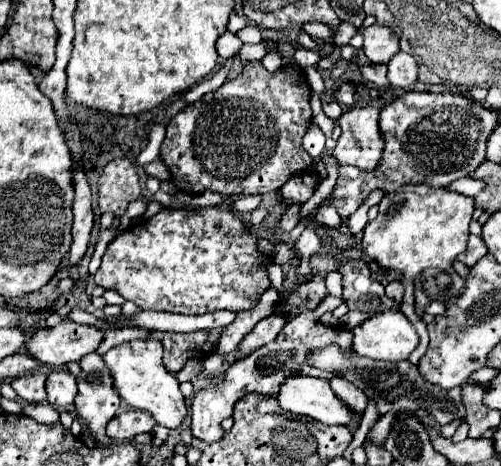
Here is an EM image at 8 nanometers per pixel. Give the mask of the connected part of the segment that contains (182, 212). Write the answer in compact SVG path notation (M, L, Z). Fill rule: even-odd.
M167 207L155 217L141 221L117 235L105 249L103 263L95 273L95 283L103 289L113 289L139 309L173 311L185 315L203 315L219 309L243 311L251 309L251 297L259 297L269 287L267 265L271 257L257 251L257 237L243 233L243 223L237 213L227 207Z

